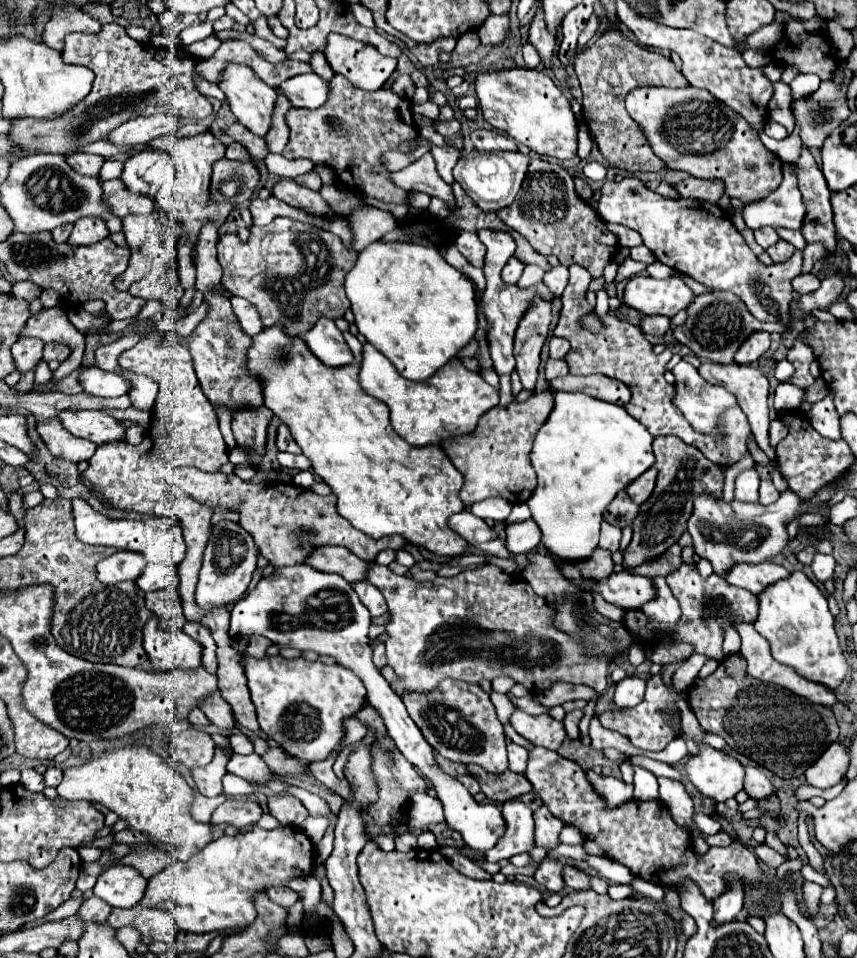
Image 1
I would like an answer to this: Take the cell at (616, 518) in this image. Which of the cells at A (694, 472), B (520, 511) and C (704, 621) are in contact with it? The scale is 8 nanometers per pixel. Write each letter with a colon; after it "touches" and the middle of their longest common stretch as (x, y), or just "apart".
A: touches (636, 516)
B: apart
C: apart

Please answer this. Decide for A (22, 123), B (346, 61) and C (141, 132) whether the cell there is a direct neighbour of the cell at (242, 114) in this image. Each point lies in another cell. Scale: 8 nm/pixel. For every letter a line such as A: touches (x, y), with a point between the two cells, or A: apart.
A: touches (250, 68)
B: apart
C: apart

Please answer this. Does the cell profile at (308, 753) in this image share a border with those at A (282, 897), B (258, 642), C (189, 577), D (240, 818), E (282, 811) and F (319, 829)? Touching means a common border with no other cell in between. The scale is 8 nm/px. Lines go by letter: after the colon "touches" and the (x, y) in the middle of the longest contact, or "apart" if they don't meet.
A: apart
B: touches (254, 657)
C: touches (249, 692)
D: apart
E: apart
F: apart

